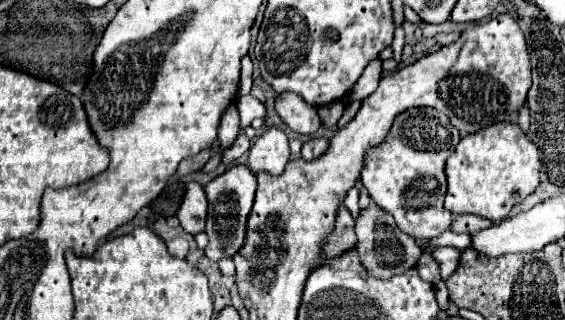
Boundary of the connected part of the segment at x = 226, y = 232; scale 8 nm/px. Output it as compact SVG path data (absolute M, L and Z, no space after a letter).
M236 164L228 168L224 174L216 176L212 182L204 186L204 192L208 196L208 222L206 222L206 234L210 238L206 246L206 256L214 262L228 256L232 258L236 250L244 244L244 220L248 218L254 202L256 192L256 174L246 164Z

